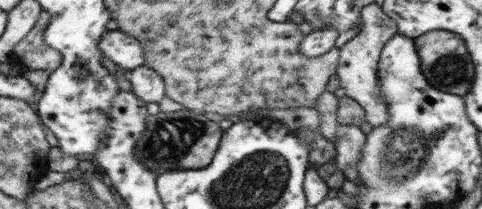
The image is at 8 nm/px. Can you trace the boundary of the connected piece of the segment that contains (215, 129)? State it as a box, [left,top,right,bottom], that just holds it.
[137,109,223,176]

